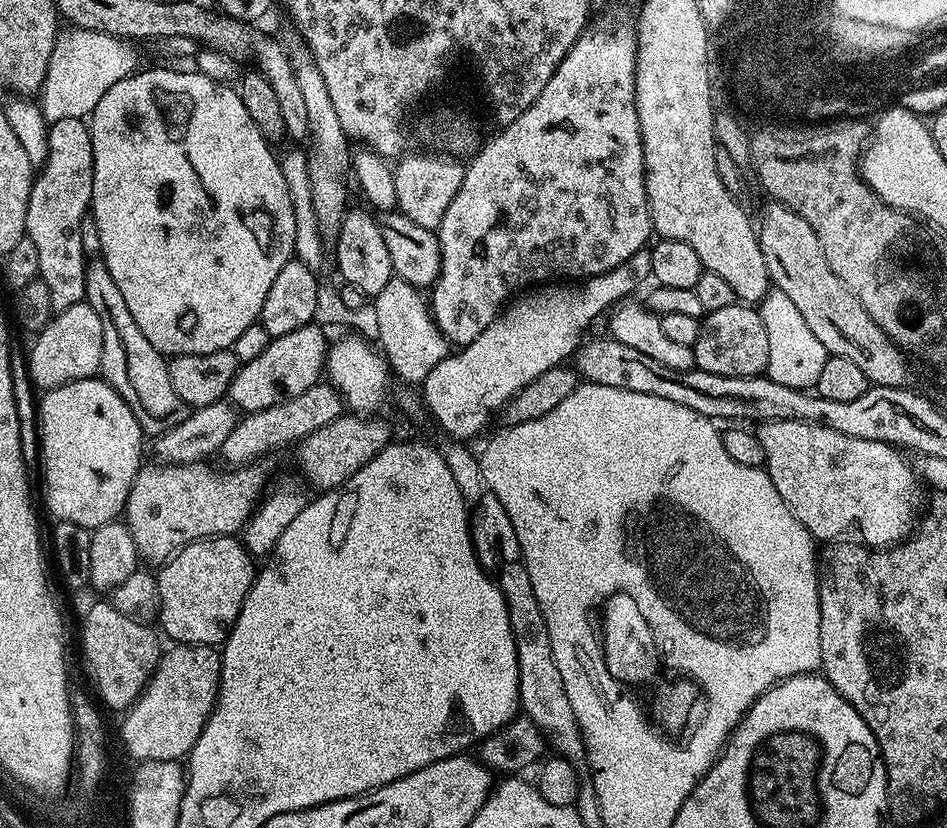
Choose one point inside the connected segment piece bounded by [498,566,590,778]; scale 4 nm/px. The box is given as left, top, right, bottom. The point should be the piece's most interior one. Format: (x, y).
(543, 700)

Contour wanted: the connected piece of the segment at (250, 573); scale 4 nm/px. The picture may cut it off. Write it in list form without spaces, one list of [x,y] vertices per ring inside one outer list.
[[[235,535],[214,536],[206,540],[195,540],[193,544],[175,552],[155,573],[158,621],[166,635],[176,644],[223,645],[228,632],[234,626],[242,610],[242,602],[248,596],[250,586],[256,580],[257,565],[254,558]]]

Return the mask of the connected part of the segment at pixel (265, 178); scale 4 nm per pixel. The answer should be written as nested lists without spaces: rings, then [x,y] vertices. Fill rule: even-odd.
[[[148,68],[137,70],[132,75],[114,82],[106,94],[98,101],[98,106],[94,106],[90,117],[90,127],[92,130],[92,149],[94,150],[94,182],[92,183],[92,202],[90,205],[90,215],[97,223],[98,235],[101,238],[100,256],[104,264],[110,270],[110,278],[114,278],[114,286],[118,286],[118,291],[122,293],[122,298],[133,316],[134,322],[138,322],[138,330],[146,334],[146,339],[150,341],[150,346],[154,350],[163,352],[165,357],[185,356],[186,354],[214,354],[218,350],[229,350],[234,341],[246,330],[246,326],[257,323],[262,310],[262,302],[266,302],[266,293],[270,291],[270,285],[274,282],[274,277],[282,271],[282,266],[286,266],[288,260],[293,259],[296,247],[294,246],[294,234],[296,233],[296,223],[294,222],[294,202],[290,202],[290,190],[286,186],[286,178],[282,178],[280,160],[272,153],[273,145],[261,134],[258,126],[254,126],[254,118],[246,111],[246,106],[242,106],[242,98],[235,87],[227,88],[228,84],[219,80],[212,80],[208,76],[197,70],[191,72],[175,72],[172,68]]]

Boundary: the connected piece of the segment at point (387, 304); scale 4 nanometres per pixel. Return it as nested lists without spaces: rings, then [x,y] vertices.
[[[393,276],[372,302],[376,332],[381,344],[379,347],[389,367],[395,375],[397,373],[402,379],[416,384],[423,383],[434,366],[450,354],[450,343],[441,334],[425,297],[423,300],[421,296],[419,289]]]

